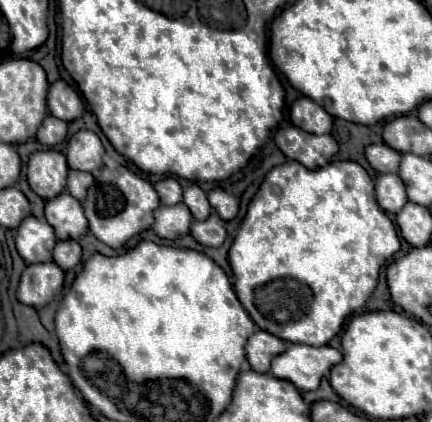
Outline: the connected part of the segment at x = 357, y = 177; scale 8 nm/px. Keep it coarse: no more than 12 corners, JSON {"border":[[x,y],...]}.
{"border":[[358,162],[270,170],[230,246],[258,328],[324,346],[400,250]]}

